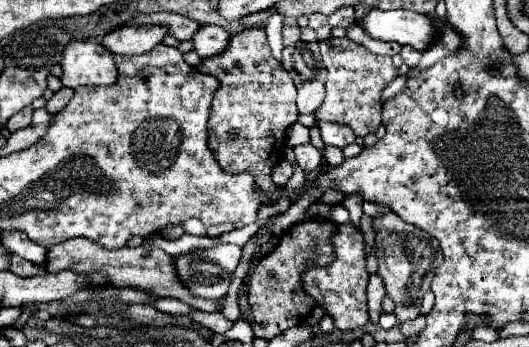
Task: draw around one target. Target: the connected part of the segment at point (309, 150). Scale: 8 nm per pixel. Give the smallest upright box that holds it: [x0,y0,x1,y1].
[294,143,322,173]

